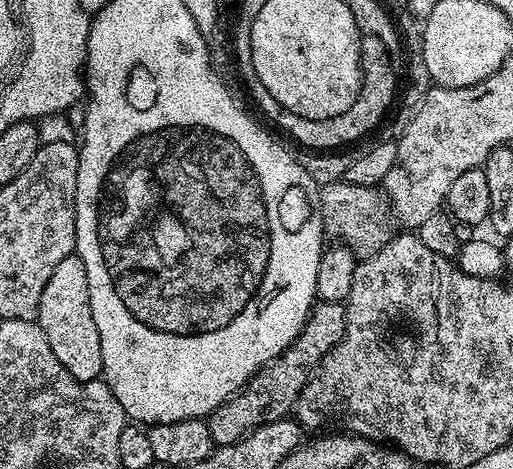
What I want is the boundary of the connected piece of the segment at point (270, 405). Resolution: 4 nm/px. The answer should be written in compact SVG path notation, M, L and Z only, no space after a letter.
M317 302L295 341L267 367L261 367L246 386L207 415L206 422L213 444L216 447L234 445L255 427L291 416L302 389L308 384L308 378L326 357L326 353L330 353L330 349L342 341L345 329L344 303Z

